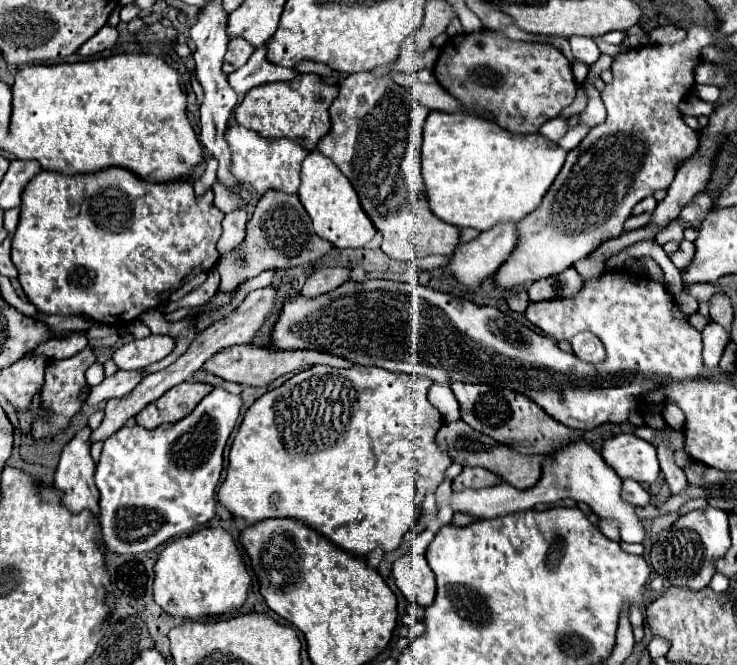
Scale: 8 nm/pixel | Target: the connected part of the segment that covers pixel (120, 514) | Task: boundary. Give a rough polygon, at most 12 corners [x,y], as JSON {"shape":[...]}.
{"shape":[[241,396],[123,426],[95,470],[109,552],[215,516]]}

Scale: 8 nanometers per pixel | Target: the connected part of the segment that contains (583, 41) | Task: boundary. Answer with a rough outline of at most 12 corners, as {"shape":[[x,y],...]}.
{"shape":[[585,36],[571,38],[573,56],[595,64],[601,56],[597,44]]}

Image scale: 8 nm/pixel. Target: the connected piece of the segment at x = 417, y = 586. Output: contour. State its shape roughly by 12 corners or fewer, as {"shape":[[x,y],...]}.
{"shape":[[425,556],[395,560],[393,578],[411,602],[435,600],[435,574]]}

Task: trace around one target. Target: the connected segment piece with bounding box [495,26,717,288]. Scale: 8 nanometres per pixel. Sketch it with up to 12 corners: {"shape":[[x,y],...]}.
{"shape":[[717,38],[633,48],[607,120],[517,222],[501,288],[571,268],[699,148],[679,110]]}

